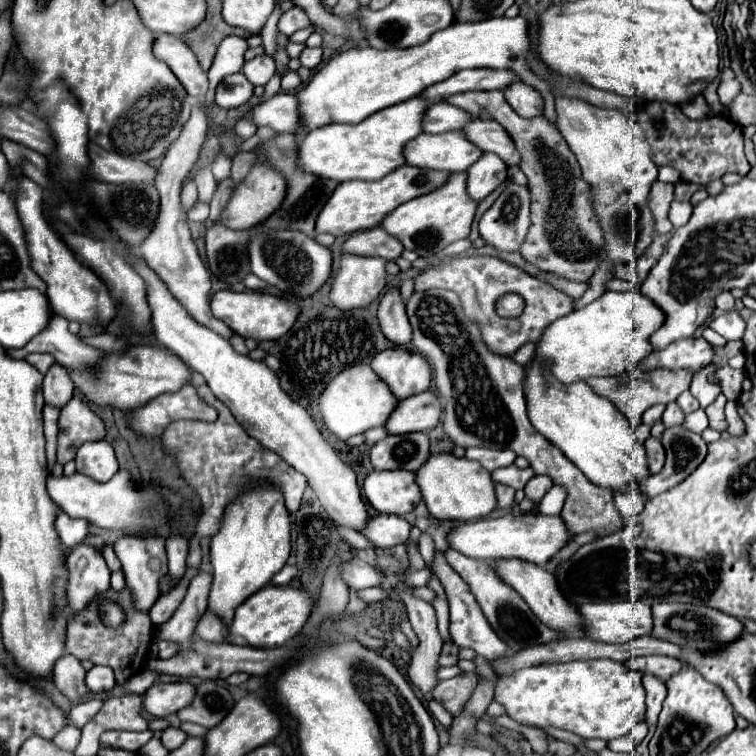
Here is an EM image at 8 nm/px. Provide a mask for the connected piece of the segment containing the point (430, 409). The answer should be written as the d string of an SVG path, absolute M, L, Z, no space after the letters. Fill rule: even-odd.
M424 391L400 401L396 409L390 413L384 427L390 435L428 431L436 427L436 423L440 421L440 415L442 415L442 405L438 397L430 391Z

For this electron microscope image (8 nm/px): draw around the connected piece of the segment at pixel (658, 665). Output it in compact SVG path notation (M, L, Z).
M648 655L648 657L634 657L628 661L630 669L636 669L640 673L654 673L662 681L666 681L670 675L682 671L686 667L684 661L666 657L666 655Z

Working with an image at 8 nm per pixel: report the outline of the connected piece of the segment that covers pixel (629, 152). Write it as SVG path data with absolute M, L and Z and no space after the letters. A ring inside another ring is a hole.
M554 93L554 99L556 99L556 127L566 139L566 143L570 145L572 153L576 155L584 181L588 181L592 187L590 191L592 203L594 203L594 211L600 217L600 225L604 229L608 259L612 263L614 261L634 263L642 253L646 253L646 249L652 243L652 237L656 235L652 225L652 215L646 205L650 185L652 181L656 181L658 175L658 169L650 159L650 145L646 145L642 129L620 109L598 109L588 101L558 97L558 93Z

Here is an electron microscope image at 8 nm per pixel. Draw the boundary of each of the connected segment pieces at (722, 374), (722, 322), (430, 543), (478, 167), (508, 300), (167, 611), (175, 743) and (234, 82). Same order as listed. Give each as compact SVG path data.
M728 365L716 369L716 377L720 381L722 393L726 395L726 399L738 399L738 395L742 393L742 379L746 377L744 371L734 371Z
M716 317L710 321L708 327L720 333L726 341L732 341L732 339L742 339L746 325L740 317Z
M422 535L420 537L420 541L418 541L418 545L420 545L420 553L422 553L422 557L424 557L424 561L426 563L430 563L432 561L432 557L434 557L434 539L430 537L430 535Z
M482 153L482 157L468 169L468 195L474 201L484 199L506 179L506 163L496 153Z
M508 293L508 295L502 295L500 301L496 303L496 313L500 317L516 317L522 313L524 309L524 301L520 301L522 297L514 295L514 293Z
M182 579L182 581L180 581L172 591L160 595L158 601L152 605L152 609L148 611L148 613L150 613L150 621L154 621L156 625L166 623L166 621L172 617L172 613L178 609L180 601L184 599L186 587L188 587L188 583Z
M168 727L164 733L162 733L162 745L172 751L172 749L178 749L182 743L186 741L186 733L182 729L174 729L174 727Z
M244 73L226 75L216 87L216 103L224 109L244 105L254 95L254 85L244 77Z

